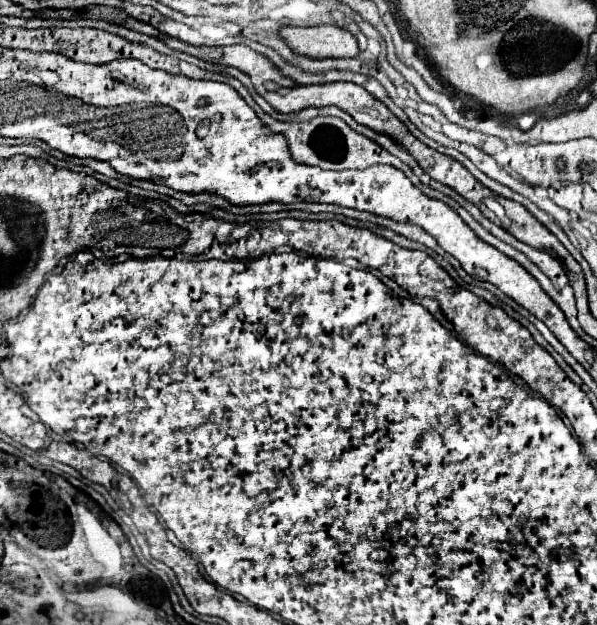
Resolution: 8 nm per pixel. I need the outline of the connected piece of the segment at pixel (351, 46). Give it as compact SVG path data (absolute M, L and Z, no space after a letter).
M336 25L280 27L278 37L296 53L312 59L342 59L358 55L356 37Z

